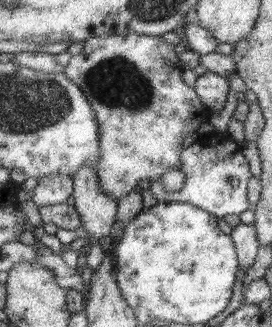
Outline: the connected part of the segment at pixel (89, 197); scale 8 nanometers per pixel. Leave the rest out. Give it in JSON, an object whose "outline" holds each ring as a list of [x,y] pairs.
{"outline":[[[79,166],[72,177],[74,207],[89,236],[88,268],[98,269],[105,254],[101,240],[110,235],[116,223],[117,202],[102,191],[95,168]]]}

